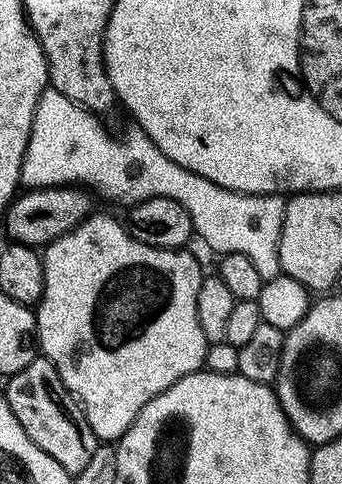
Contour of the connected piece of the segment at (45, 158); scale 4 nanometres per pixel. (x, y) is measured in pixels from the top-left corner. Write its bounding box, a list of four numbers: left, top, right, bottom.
[20,88,284,279]

